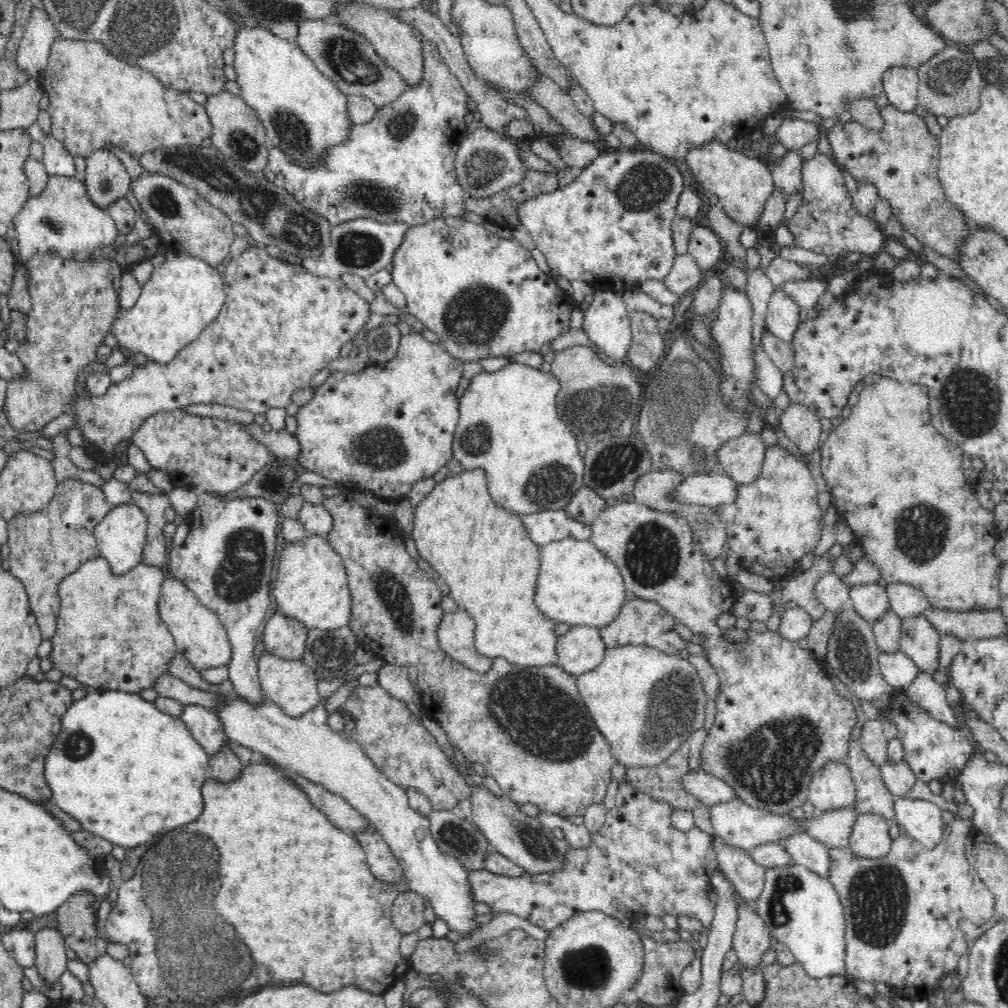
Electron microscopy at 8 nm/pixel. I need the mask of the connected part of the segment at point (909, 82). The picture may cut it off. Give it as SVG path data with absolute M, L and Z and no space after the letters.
M888 68L882 76L882 90L889 103L901 112L913 112L919 105L918 84L918 71L913 68Z

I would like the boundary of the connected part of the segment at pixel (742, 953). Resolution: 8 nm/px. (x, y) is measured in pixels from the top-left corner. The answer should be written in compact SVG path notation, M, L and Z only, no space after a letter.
M745 899L738 901L738 923L733 937L732 947L738 955L740 963L748 965L752 971L760 971L760 963L764 954L771 947L772 937L753 903Z

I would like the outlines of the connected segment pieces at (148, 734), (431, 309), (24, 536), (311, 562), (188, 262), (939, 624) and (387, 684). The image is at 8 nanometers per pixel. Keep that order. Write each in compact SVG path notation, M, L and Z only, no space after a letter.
M92 690L82 699L73 701L68 710L61 716L61 731L53 739L52 746L44 760L44 780L52 789L52 802L66 814L70 814L80 822L82 829L93 835L102 837L112 844L118 844L125 848L134 848L144 842L148 842L156 834L164 834L168 830L174 830L178 826L188 824L188 820L196 820L202 812L204 797L202 797L202 786L204 786L204 774L209 767L209 754L204 747L193 737L189 728L177 716L164 714L155 707L153 702L146 701L140 695L116 690Z
M441 217L436 218L436 220L430 220L426 224L411 226L408 228L408 232L404 234L404 237L401 246L393 253L392 265L390 266L392 282L404 293L406 311L420 320L428 330L439 336L439 345L454 358L458 358L463 362L474 362L489 356L496 358L510 357L519 352L538 351L542 344L551 342L571 328L570 315L572 309L576 307L573 297L562 291L556 285L554 279L548 277L548 273L540 270L530 250L523 248L520 242L517 242L515 239L501 238L488 231L484 226L466 221L462 217Z
M66 479L57 484L56 494L48 506L7 522L8 570L25 587L29 610L36 615L36 624L43 639L51 639L56 634L56 618L60 612L57 595L62 579L80 568L86 560L102 555L92 530L112 508L102 490L94 484Z
M320 535L304 536L304 538L286 542L280 552L278 562L278 574L274 580L272 596L276 599L277 610L284 615L296 619L304 624L307 629L336 630L348 625L352 620L352 597L350 597L348 576L344 568L344 563L340 560L340 555L336 554L328 540Z
M166 251L165 261L153 269L148 282L142 285L138 302L128 308L120 308L113 317L112 324L108 330L114 332L114 336L120 340L122 346L130 352L142 352L150 360L156 363L166 364L170 362L179 352L194 342L200 333L217 319L218 313L225 301L223 276L218 273L216 267L212 267L208 261L192 257L186 251Z
M928 606L924 617L941 635L954 635L961 641L990 639L1006 634L1007 624L999 609L951 611Z
M386 662L377 674L378 684L395 699L421 705L421 694L408 677L408 667Z

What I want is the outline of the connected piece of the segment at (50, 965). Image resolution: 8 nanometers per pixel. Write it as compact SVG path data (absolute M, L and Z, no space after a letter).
M42 928L35 935L34 967L42 975L42 979L49 984L56 984L63 972L67 971L65 937L61 936L54 928Z

